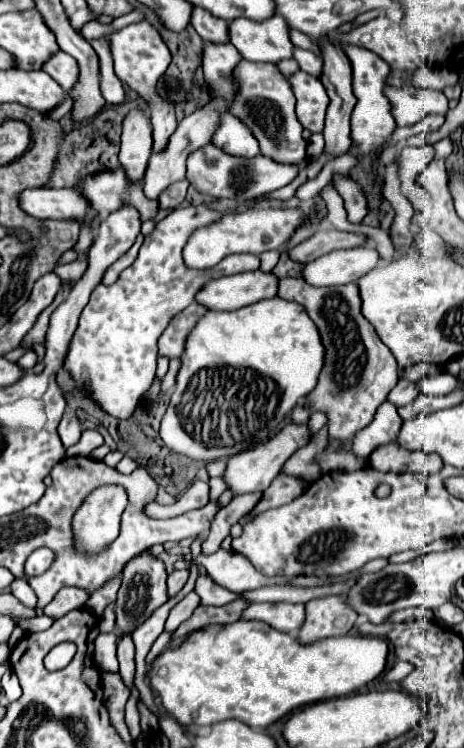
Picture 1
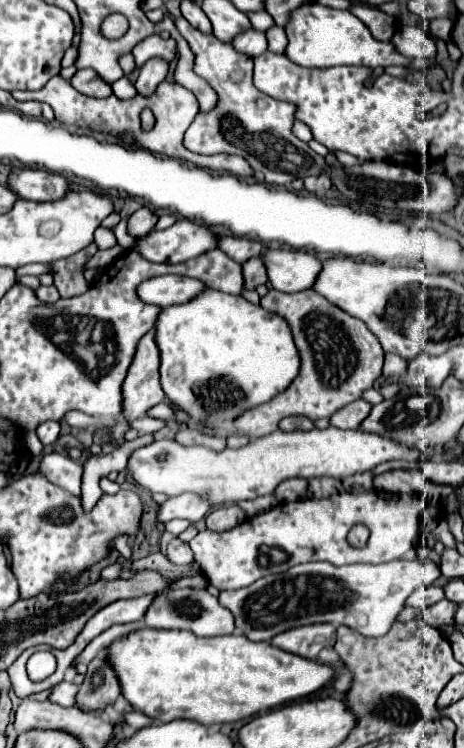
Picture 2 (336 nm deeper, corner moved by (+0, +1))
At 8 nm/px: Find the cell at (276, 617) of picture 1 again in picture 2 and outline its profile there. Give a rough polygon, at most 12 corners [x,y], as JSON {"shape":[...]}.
{"shape":[[206,589],[156,597],[146,627],[230,635],[234,615]]}

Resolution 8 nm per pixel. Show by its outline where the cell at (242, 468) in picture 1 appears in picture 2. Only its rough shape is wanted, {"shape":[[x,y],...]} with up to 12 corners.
{"shape":[[182,493],[160,505],[158,521],[206,517],[212,503],[204,495]]}

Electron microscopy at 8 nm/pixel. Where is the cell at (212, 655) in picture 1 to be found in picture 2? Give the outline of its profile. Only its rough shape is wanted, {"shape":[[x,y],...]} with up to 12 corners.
{"shape":[[142,627],[106,647],[168,723],[250,719],[336,675],[246,635]]}

